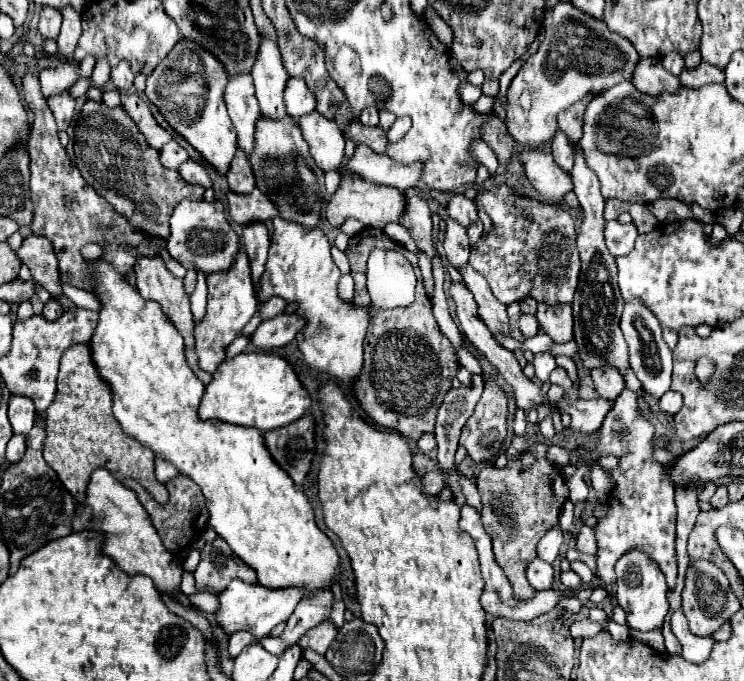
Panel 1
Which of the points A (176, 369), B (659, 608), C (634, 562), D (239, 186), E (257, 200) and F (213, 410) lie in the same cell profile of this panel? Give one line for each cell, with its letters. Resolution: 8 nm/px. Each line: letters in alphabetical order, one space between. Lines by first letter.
A
B C
D
E
F

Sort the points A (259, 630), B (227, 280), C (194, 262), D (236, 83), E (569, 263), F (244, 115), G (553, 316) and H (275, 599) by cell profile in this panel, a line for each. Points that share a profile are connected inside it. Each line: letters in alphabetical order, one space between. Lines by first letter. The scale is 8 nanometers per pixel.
A H
B
C
D F
E
G

